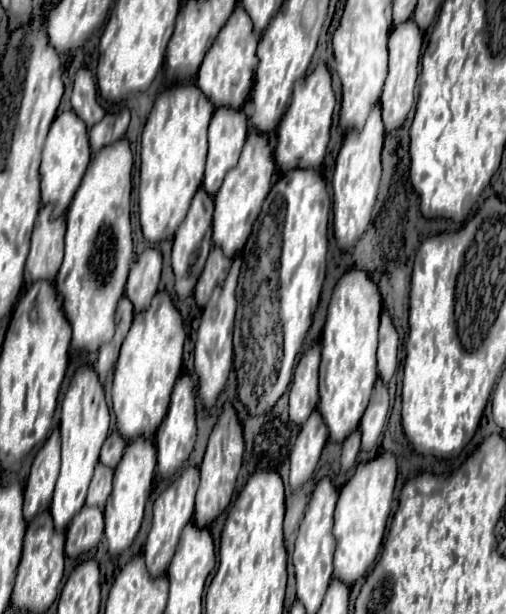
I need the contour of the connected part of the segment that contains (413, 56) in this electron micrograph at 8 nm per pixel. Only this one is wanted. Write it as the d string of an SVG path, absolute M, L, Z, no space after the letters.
M411 18L403 22L403 26L395 26L389 34L389 74L381 94L381 112L383 112L383 124L387 132L395 132L403 124L403 120L407 118L413 106L413 90L417 80L417 62L419 62L421 42L423 42L421 30L419 26L415 26Z

